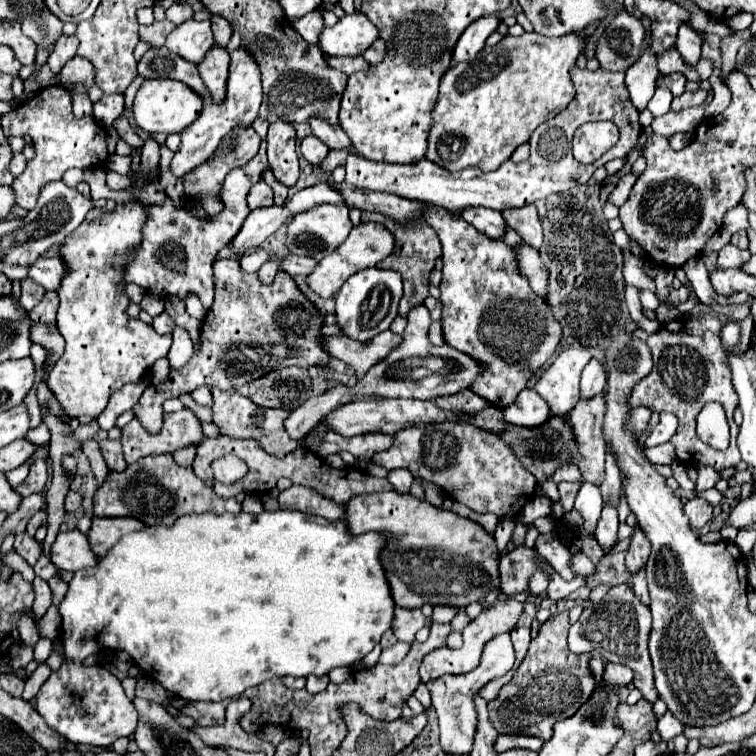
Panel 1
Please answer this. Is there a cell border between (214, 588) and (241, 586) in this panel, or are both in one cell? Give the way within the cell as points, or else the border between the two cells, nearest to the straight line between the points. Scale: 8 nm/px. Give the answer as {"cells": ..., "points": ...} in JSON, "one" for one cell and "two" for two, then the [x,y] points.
{"cells":"one","points":[[214,587]]}

